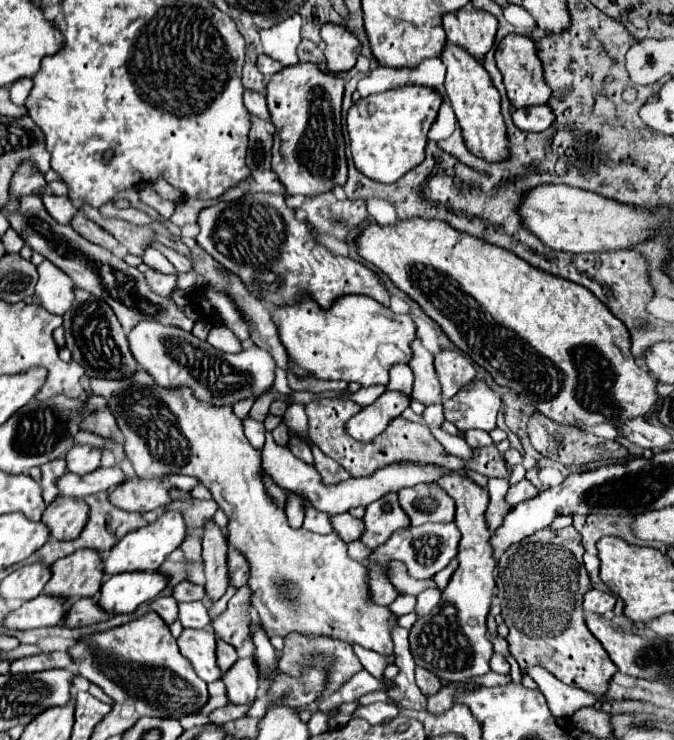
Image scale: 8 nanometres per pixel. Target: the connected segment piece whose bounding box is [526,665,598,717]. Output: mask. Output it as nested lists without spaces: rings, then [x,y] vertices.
[[[532,665],[526,669],[526,673],[538,683],[538,689],[548,699],[548,705],[552,705],[552,713],[556,717],[558,715],[572,717],[580,707],[590,707],[598,701],[594,695],[588,695],[582,689],[562,683],[550,671],[546,671],[542,665]]]

